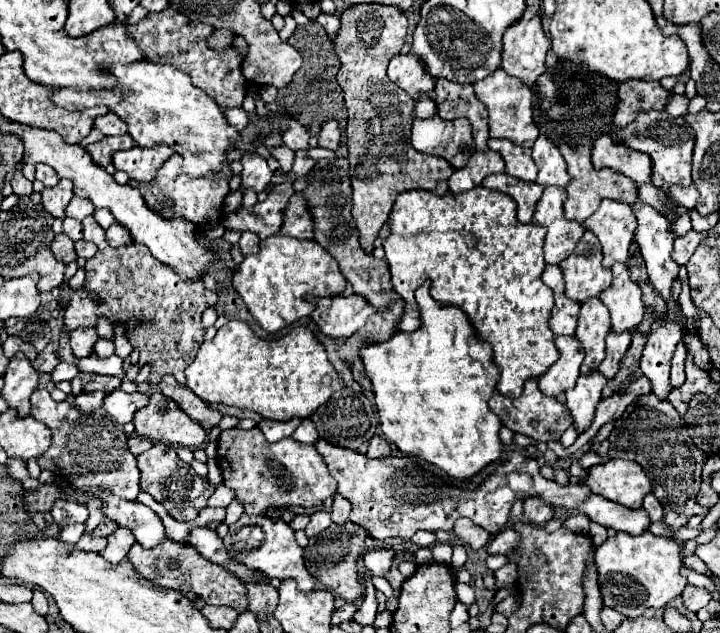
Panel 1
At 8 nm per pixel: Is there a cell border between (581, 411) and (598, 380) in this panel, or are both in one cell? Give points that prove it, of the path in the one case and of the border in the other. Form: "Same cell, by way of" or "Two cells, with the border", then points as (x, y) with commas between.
Same cell, by way of (589, 404)

